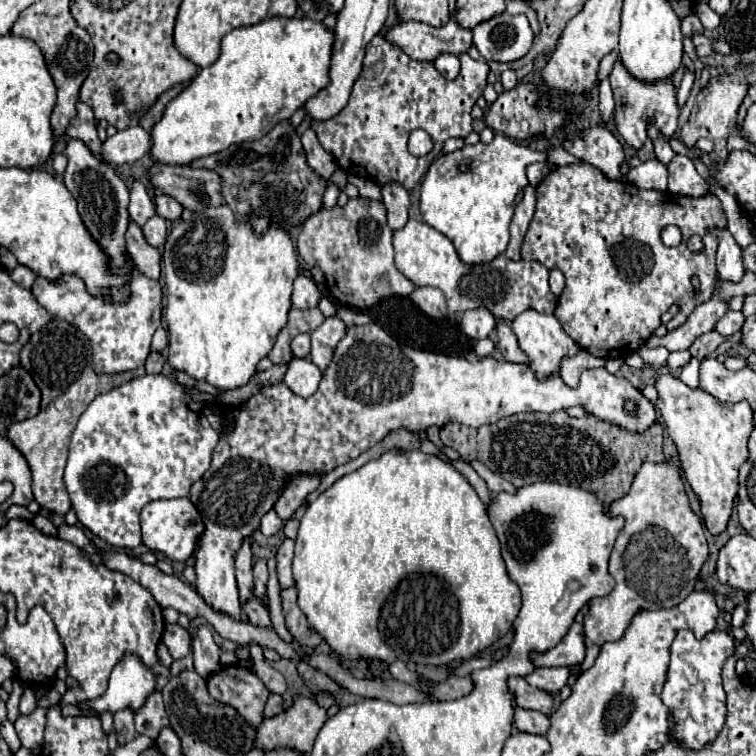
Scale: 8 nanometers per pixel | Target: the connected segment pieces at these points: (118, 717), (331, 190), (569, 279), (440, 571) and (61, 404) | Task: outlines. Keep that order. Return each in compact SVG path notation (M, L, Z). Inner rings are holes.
M125 708L125 710L117 710L113 714L113 730L117 734L117 742L119 746L131 742L137 732L135 732L135 726L133 726L133 710L131 708Z
M329 184L327 190L325 190L325 194L323 194L323 206L325 206L325 208L331 208L333 204L337 204L339 192L341 192L341 190L339 190L337 184Z
M577 162L567 166L553 168L543 182L535 188L537 192L537 208L533 220L529 222L529 230L525 234L525 242L521 248L523 260L537 260L549 270L557 268L565 276L563 302L555 310L557 320L567 336L571 336L583 350L593 356L609 358L627 358L631 352L637 352L647 338L659 328L661 316L667 308L677 302L681 306L679 314L667 322L669 330L679 328L695 306L707 302L713 294L715 284L715 250L717 236L711 234L711 226L725 224L725 214L721 210L721 202L715 196L689 198L671 192L657 190L641 190L635 184L619 182L607 178L599 168ZM669 224L675 224L683 238L677 248L667 248L661 242L661 230ZM699 234L703 238L703 252L691 252L685 242L689 236ZM693 276L699 278L701 292L693 294Z
M421 450L385 452L385 456L381 456L379 460L373 460L361 466L357 472L351 472L349 476L337 480L315 502L311 502L301 518L299 534L295 540L293 578L297 586L297 604L307 618L309 630L317 632L341 660L381 660L387 664L391 664L393 660L403 660L415 664L447 666L449 662L467 660L477 652L493 646L511 630L521 610L519 586L507 574L501 546L495 528L487 516L485 504L479 500L477 492L463 474L459 474L453 466L439 460L437 456L423 454Z
M51 320L41 332L35 332L29 338L25 348L21 350L21 366L33 376L35 384L41 388L43 400L41 400L41 410L37 416L9 426L7 440L25 456L31 468L35 502L43 510L65 516L71 508L71 502L65 490L63 470L67 462L69 440L81 412L85 412L85 408L95 400L99 392L101 394L109 392L133 378L145 376L145 368L137 368L133 372L123 372L123 374L97 376L93 372L89 340L85 340L85 336L77 332L77 328L73 328L71 324L65 324L63 320Z

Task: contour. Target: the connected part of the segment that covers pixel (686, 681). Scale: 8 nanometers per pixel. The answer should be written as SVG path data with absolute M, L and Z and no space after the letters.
M677 630L677 636L671 644L671 660L667 668L667 678L661 690L661 700L669 708L669 720L673 722L671 726L671 742L681 744L687 750L701 750L707 744L711 744L717 734L721 732L727 716L727 706L725 706L725 690L721 684L721 668L725 660L735 652L735 640L729 632L725 630L713 630L705 634L701 640L695 638L691 630Z

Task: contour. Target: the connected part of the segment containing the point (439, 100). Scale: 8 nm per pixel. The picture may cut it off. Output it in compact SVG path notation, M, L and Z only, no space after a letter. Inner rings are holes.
M377 34L367 44L363 72L353 86L347 106L329 120L311 120L311 128L323 148L335 156L347 174L369 178L379 186L395 180L411 192L429 164L441 154L443 142L447 138L465 138L473 130L471 108L487 86L487 74L487 62L469 56L461 58L459 76L445 80L433 62L411 60L401 48ZM415 128L429 132L435 144L435 148L421 158L411 156L407 150L407 138Z

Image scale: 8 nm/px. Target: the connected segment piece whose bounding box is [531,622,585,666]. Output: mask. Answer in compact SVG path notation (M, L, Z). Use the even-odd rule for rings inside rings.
M573 624L567 636L551 650L545 652L531 652L531 662L535 666L573 666L581 664L585 658L585 640L583 640L583 626Z

